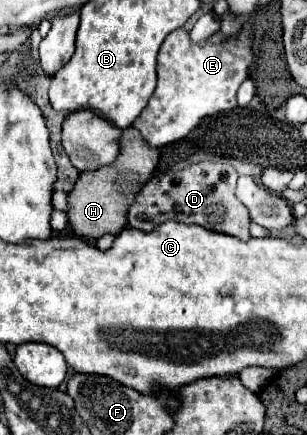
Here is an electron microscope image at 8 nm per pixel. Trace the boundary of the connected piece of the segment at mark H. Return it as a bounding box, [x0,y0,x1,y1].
[67,126,159,238]

